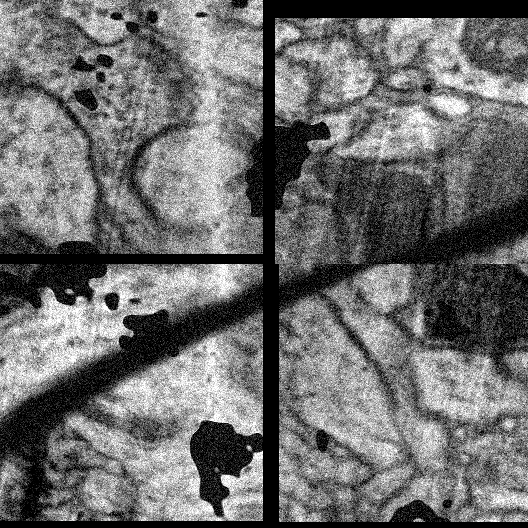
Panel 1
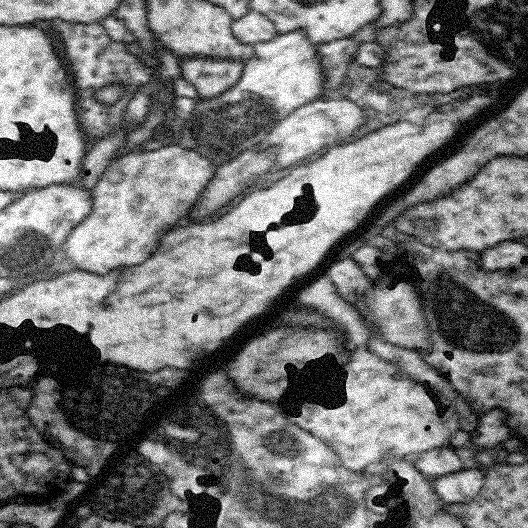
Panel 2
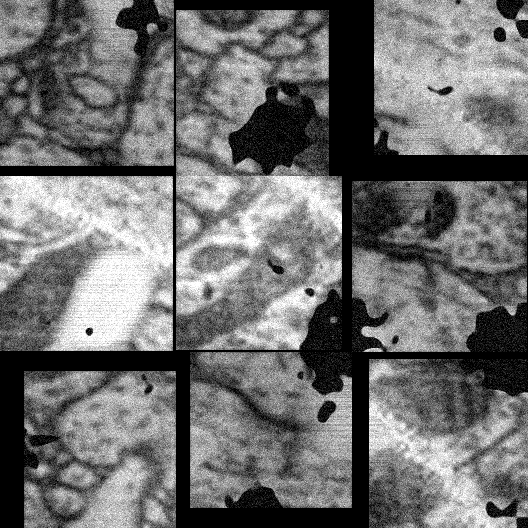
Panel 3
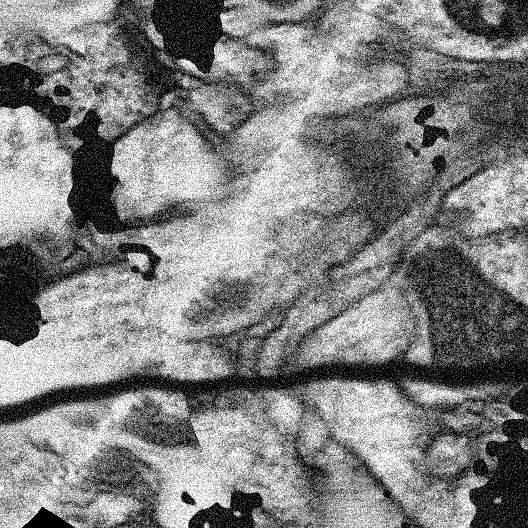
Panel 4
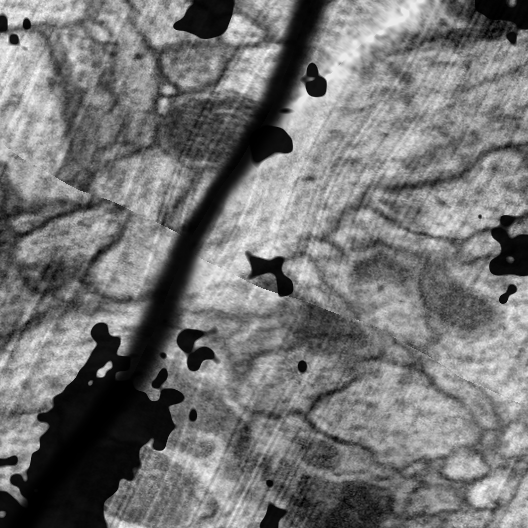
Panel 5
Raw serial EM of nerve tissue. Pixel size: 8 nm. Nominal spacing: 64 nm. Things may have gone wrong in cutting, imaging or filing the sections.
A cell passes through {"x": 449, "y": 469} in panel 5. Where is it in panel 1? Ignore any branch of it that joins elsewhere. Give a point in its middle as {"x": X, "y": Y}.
{"x": 489, "y": 449}

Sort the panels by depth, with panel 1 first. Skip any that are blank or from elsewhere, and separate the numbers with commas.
1, 4, 3, 2, 5

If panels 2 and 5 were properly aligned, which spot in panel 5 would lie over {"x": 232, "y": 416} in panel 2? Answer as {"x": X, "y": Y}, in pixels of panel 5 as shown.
{"x": 255, "y": 422}

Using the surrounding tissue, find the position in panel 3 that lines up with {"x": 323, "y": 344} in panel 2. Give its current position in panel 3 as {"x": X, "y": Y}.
{"x": 166, "y": 339}

